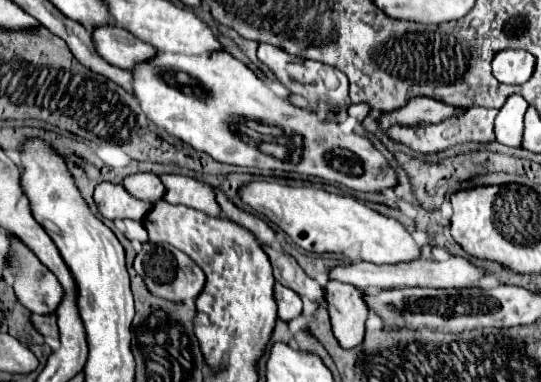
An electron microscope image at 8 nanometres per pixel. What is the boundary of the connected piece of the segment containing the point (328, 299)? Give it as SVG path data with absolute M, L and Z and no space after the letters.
M328 280L324 290L324 302L340 346L352 348L362 344L364 322L368 316L368 306L362 292L356 286L348 286L338 280Z

